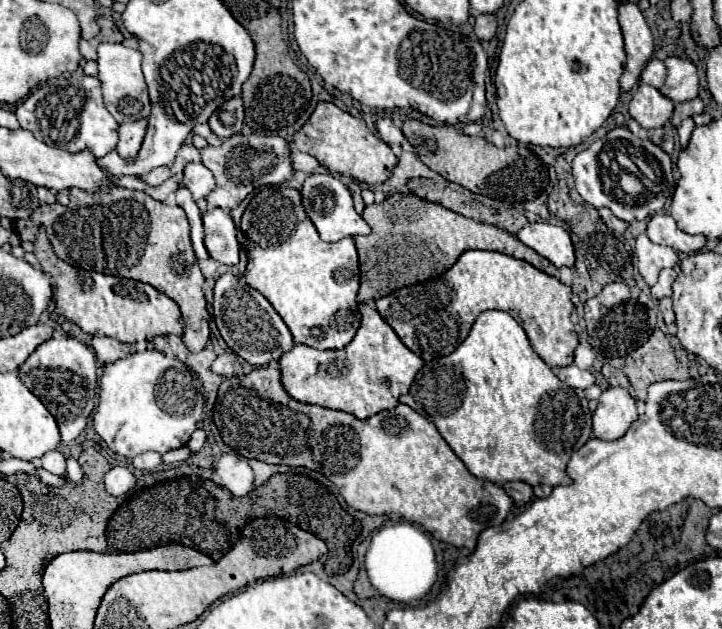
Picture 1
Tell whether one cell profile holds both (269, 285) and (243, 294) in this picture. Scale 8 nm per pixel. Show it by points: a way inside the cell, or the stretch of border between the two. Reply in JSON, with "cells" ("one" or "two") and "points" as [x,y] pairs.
{"cells":"two","points":[[242,276],[251,288],[258,290],[269,300],[277,314],[281,316],[283,322],[289,327],[296,343]]}

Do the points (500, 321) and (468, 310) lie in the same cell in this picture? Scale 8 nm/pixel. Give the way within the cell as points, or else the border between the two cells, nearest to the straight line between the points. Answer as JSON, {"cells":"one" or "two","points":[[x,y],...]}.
{"cells":"two","points":[[440,357],[448,356],[465,341],[481,312],[497,309],[507,312],[507,314],[510,314],[521,324],[531,341],[533,350],[541,358]]}

